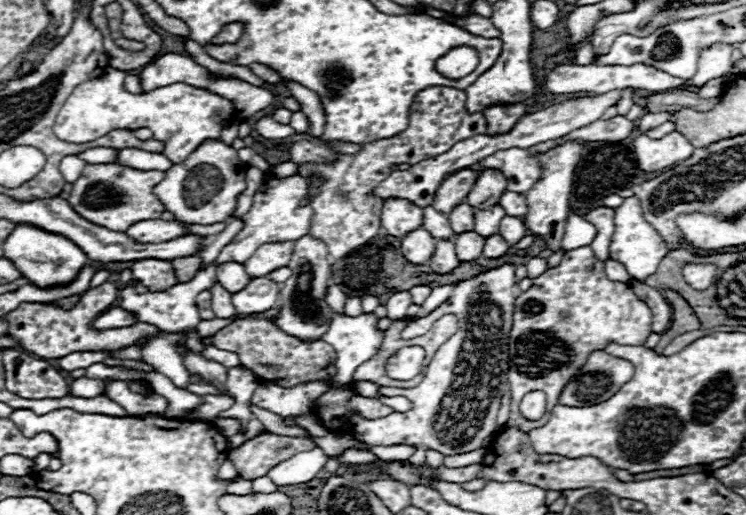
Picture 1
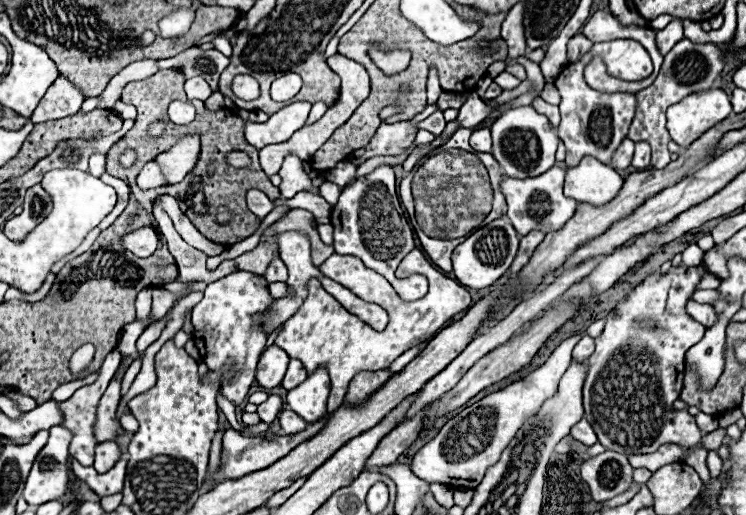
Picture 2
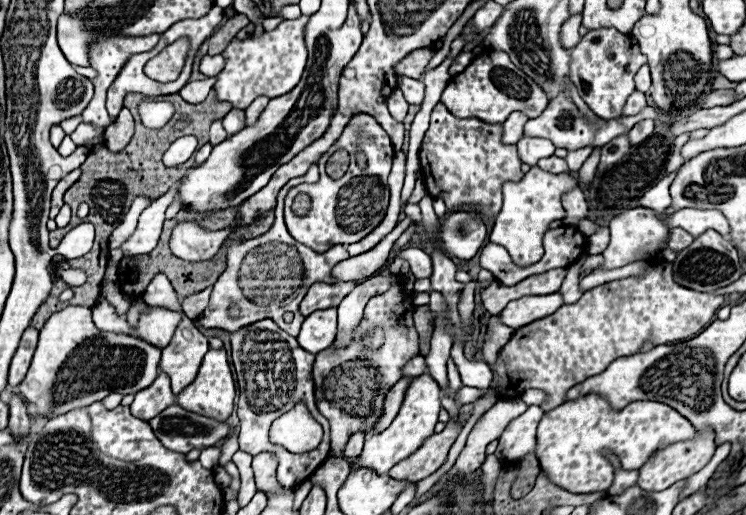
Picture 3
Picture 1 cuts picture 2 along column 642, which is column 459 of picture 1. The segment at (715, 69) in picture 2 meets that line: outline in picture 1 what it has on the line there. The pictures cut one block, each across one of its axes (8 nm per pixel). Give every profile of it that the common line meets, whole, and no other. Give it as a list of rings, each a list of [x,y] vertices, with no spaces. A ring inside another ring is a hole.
[[[446,86],[424,88],[422,92],[418,92],[414,104],[410,106],[410,122],[404,132],[362,144],[362,152],[358,154],[336,152],[338,160],[334,164],[298,164],[300,176],[306,178],[316,172],[324,178],[316,184],[318,192],[314,198],[314,220],[308,234],[326,242],[332,260],[350,254],[352,250],[374,238],[382,228],[382,200],[378,200],[378,196],[374,196],[372,192],[382,180],[390,176],[392,164],[418,164],[422,160],[440,156],[466,136],[486,134],[486,128],[488,124],[484,112],[470,114],[466,110],[466,90]]]

